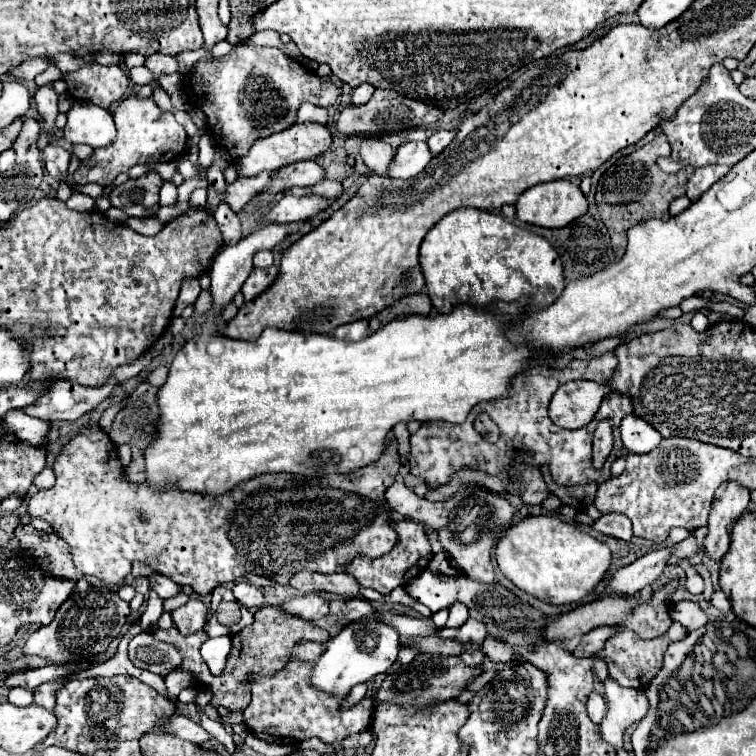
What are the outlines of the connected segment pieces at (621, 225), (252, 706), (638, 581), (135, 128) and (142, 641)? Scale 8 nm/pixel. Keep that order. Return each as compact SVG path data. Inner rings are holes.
M658 134L650 144L642 146L640 150L634 150L622 158L618 158L598 180L596 206L598 206L604 226L608 228L616 258L624 256L626 232L630 226L640 224L646 218L668 220L670 218L670 214L668 214L670 202L674 198L686 194L686 180L694 174L694 170L690 166L686 170L682 170L682 192L680 192L680 174L664 174L654 164L658 156L670 156L670 144L664 134ZM684 176L686 176L686 180L684 180Z
M292 660L288 666L272 676L252 674L252 702L244 710L244 724L250 732L266 742L282 744L296 740L308 740L312 736L320 738L326 744L340 744L344 738L366 732L370 728L374 702L372 698L362 698L350 710L338 710L342 698L326 696L326 692L318 692L306 684L306 676L310 676L310 662Z
M662 548L662 550L654 550L642 558L638 558L636 562L620 568L614 578L610 580L610 586L606 588L606 592L638 592L644 586L652 584L658 576L662 576L666 564L670 558L670 548Z
M130 96L118 104L118 108L114 110L112 116L114 116L114 122L118 128L116 140L106 148L94 150L90 158L80 162L78 170L74 172L76 184L96 182L100 186L108 186L118 174L128 172L136 164L172 162L174 158L178 158L186 150L186 144L188 144L186 130L176 122L172 112L160 110L152 102L152 98L140 100L136 96Z
M140 632L138 636L134 636L128 646L128 656L134 666L150 670L154 674L158 672L158 676L170 674L182 662L182 656L174 646L156 642L148 632Z

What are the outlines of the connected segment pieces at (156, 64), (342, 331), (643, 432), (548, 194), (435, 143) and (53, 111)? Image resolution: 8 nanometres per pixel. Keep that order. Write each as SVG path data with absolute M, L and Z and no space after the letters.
M160 52L146 56L144 66L146 66L148 70L152 70L154 80L158 80L158 78L160 78L160 76L164 76L164 74L174 74L174 72L178 72L178 70L180 70L180 62L178 62L178 58L176 58L176 56L160 54Z
M358 320L358 322L350 322L350 324L342 324L338 326L332 336L338 338L338 340L346 340L346 342L352 342L352 340L362 340L370 334L368 330L368 320Z
M628 414L622 424L620 424L620 432L622 432L622 442L624 448L628 448L630 452L638 452L638 454L648 454L652 450L656 450L662 442L662 436L650 428L650 424L646 424L644 420L638 420L638 416Z
M554 180L554 182L542 182L538 186L532 186L526 192L522 192L516 202L516 216L520 222L544 226L544 228L564 228L572 220L586 214L586 210L588 210L586 196L570 180Z
M438 130L438 132L434 132L434 134L428 138L428 146L430 146L430 150L434 152L434 156L438 156L438 154L454 140L454 136L456 136L454 130Z
M50 84L36 90L34 100L38 104L38 112L42 118L42 126L48 130L54 130L54 122L58 116L58 94L52 90Z

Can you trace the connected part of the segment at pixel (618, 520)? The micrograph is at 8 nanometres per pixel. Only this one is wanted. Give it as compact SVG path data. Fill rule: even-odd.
M620 512L602 514L598 520L594 520L592 528L596 532L608 534L608 536L614 536L614 538L620 538L620 540L630 540L632 538L632 522L630 522L630 518L626 518Z

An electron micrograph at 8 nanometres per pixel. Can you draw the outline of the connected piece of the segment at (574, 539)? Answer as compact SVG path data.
M540 514L506 530L506 536L496 544L496 562L500 572L522 592L552 606L564 606L578 604L594 592L612 564L612 554L606 544L558 516Z

